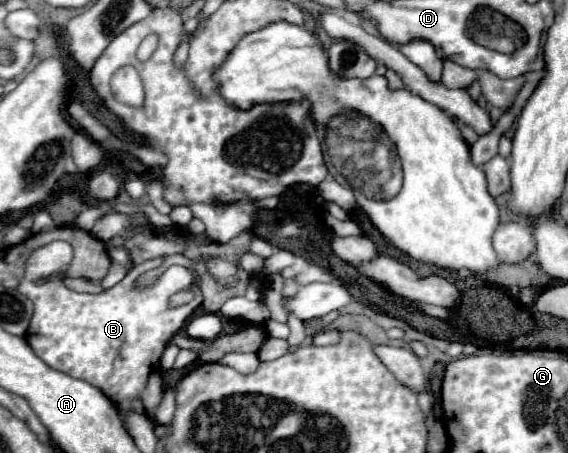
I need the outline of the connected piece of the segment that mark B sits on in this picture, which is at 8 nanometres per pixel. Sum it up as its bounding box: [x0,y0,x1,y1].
[18,241,198,427]

